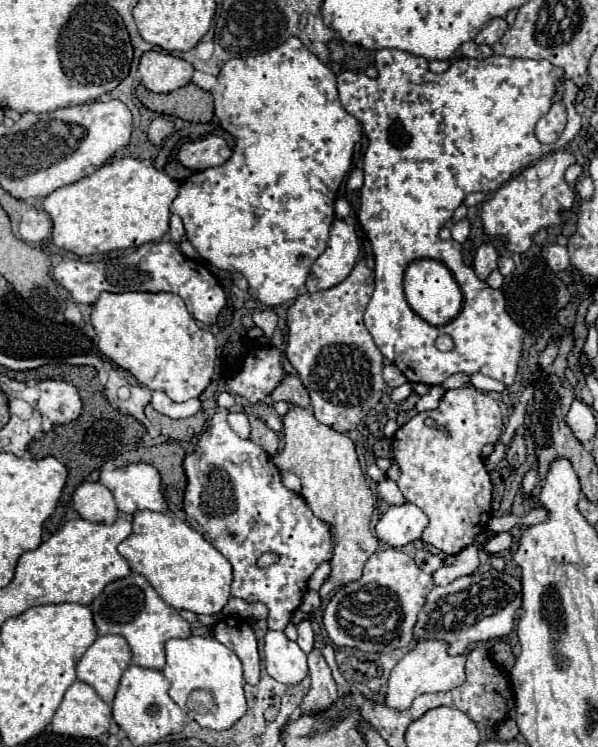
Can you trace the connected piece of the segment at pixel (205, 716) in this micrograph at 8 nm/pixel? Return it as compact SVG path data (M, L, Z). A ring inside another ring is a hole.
M192 635L186 639L168 639L166 641L166 667L160 671L172 683L170 697L176 701L178 707L182 707L188 713L188 723L196 721L202 727L208 727L214 731L224 731L224 729L230 729L246 713L246 699L244 699L244 689L242 689L244 687L242 663L232 649L228 649L220 641L216 641L214 637L194 637ZM194 691L206 691L208 693L208 709L206 711L198 711L190 705L190 697Z

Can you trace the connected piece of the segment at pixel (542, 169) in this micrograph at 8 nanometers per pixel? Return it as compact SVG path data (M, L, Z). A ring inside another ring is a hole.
M556 151L552 155L546 155L542 159L538 159L534 163L534 167L526 167L520 175L512 177L506 185L502 185L488 201L484 201L482 205L482 223L484 223L484 231L488 235L500 235L506 243L506 247L512 253L524 253L530 249L532 245L532 235L540 229L540 227L548 227L548 225L558 225L562 223L562 211L572 209L574 201L576 201L576 193L574 189L564 181L564 171L568 165L574 163L574 155L570 151Z

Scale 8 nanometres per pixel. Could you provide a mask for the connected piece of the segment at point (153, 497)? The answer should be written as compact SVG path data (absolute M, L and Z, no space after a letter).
M110 460L100 467L99 472L99 481L112 491L118 511L126 515L132 515L138 509L166 511L160 475L152 465L134 463L117 469Z

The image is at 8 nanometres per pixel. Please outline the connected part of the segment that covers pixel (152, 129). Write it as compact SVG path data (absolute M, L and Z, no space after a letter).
M158 117L150 123L148 127L148 139L154 143L154 145L160 145L170 133L174 133L174 123L170 119L164 119L164 117Z

